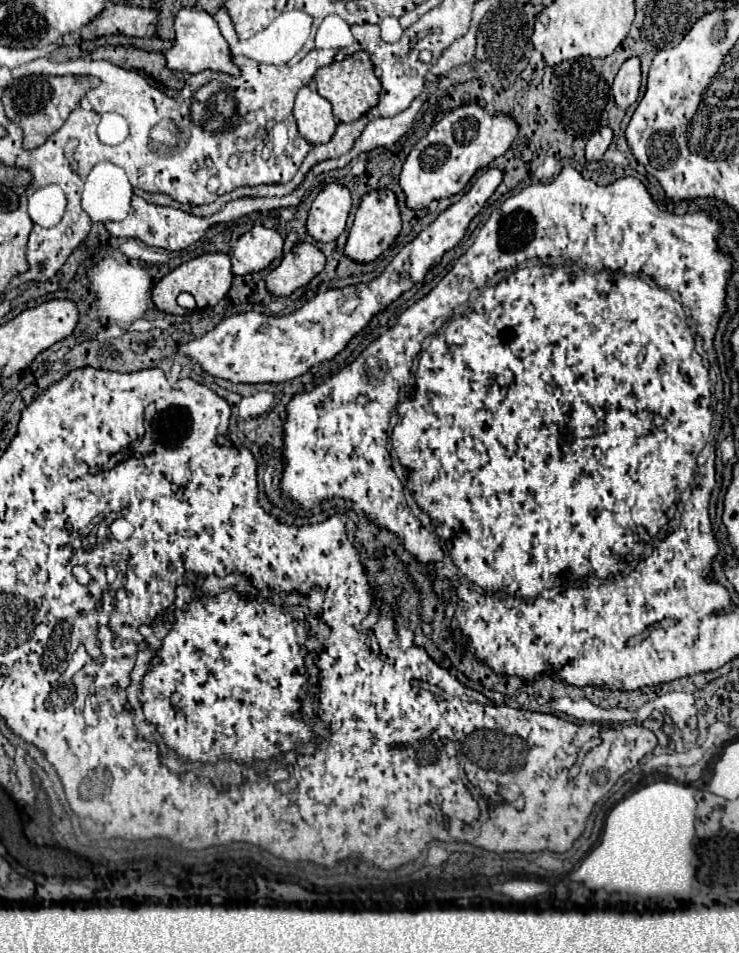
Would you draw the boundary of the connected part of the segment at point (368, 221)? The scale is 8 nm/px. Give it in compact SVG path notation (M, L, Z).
M373 190L363 196L355 212L355 220L345 244L345 256L359 264L373 262L395 242L399 232L401 232L401 216L399 216L395 194L391 190Z

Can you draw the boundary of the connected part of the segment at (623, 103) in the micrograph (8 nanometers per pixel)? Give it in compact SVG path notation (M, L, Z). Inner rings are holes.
M629 58L619 68L619 72L613 80L613 86L611 86L615 104L623 110L627 106L631 106L637 100L639 86L641 86L641 62L639 62L639 58Z

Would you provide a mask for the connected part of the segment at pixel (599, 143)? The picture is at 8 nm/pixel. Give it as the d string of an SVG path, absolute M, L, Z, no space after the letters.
M599 128L587 142L587 148L585 148L585 158L587 162L597 162L601 160L601 156L605 154L605 150L609 148L611 144L611 138L613 138L613 132L611 128Z

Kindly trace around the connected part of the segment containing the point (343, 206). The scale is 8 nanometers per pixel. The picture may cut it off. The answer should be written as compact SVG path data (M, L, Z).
M341 184L325 186L311 204L307 218L307 232L317 242L333 242L343 234L347 214L351 208L351 194Z

